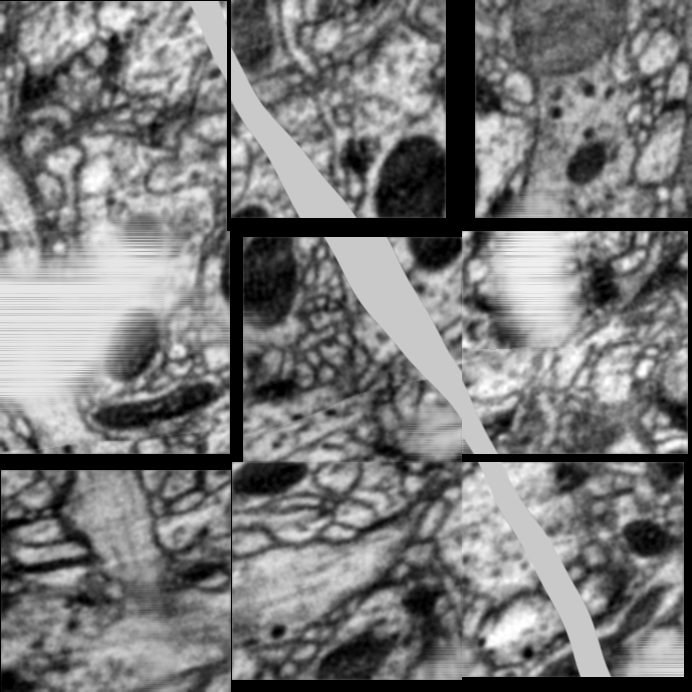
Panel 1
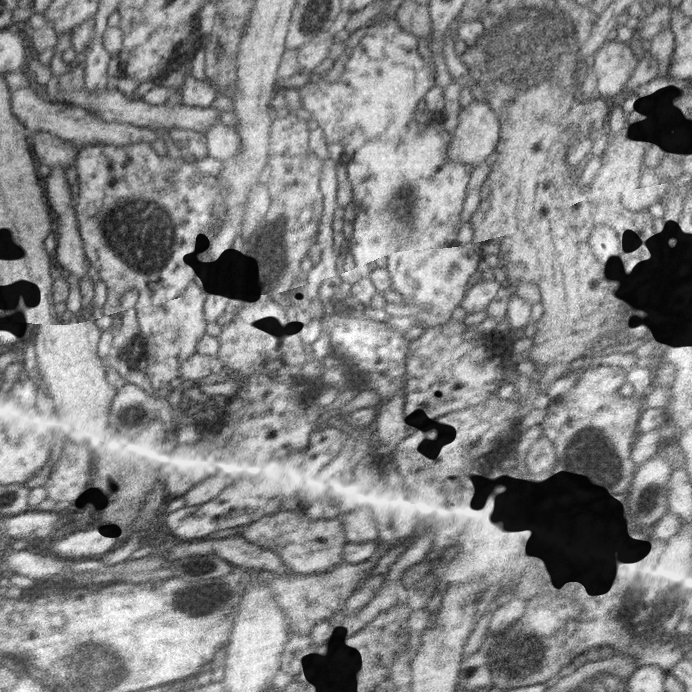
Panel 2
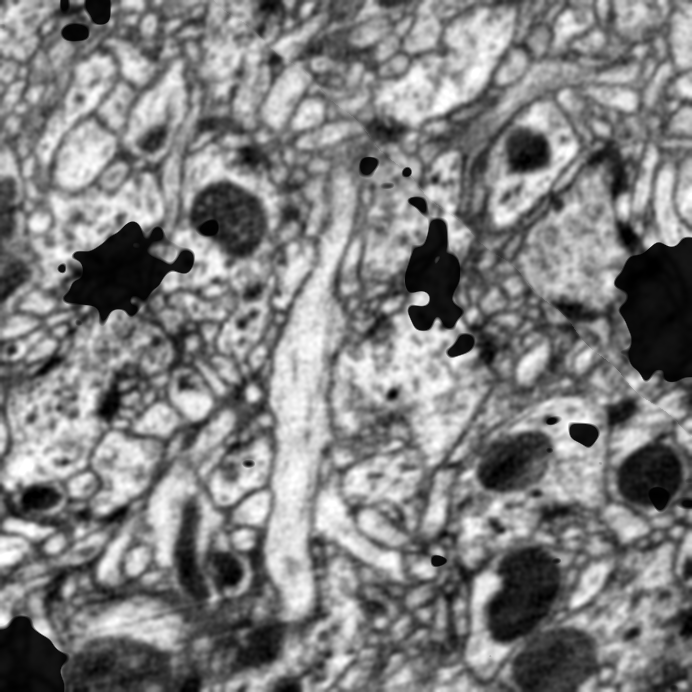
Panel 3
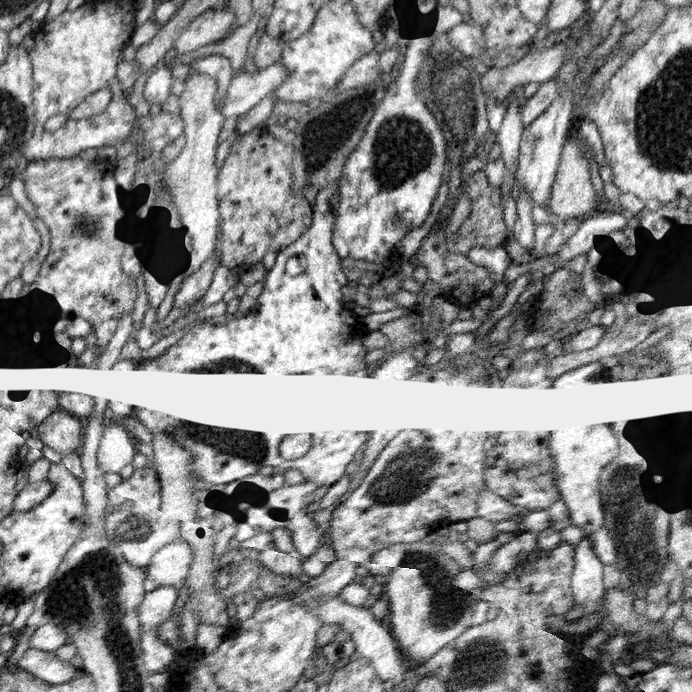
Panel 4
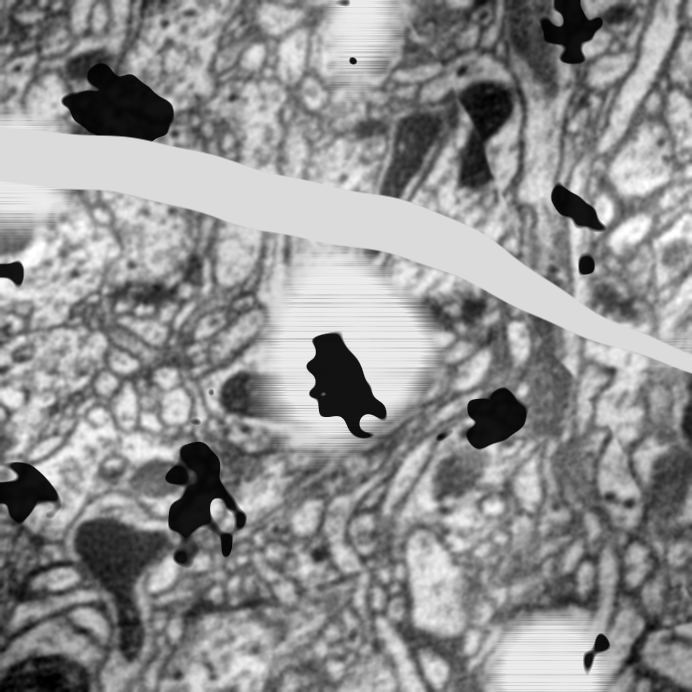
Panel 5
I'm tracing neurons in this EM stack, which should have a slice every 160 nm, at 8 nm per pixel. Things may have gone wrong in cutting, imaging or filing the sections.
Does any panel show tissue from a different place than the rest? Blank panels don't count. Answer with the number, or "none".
none

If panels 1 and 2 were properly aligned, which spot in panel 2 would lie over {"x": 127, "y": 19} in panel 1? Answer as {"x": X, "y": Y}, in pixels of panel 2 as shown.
{"x": 134, "y": 15}

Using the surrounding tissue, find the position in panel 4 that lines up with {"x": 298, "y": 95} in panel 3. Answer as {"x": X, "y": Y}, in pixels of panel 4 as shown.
{"x": 145, "y": 86}

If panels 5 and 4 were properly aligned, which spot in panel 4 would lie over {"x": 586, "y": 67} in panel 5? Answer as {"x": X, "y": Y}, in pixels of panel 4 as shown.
{"x": 497, "y": 109}

